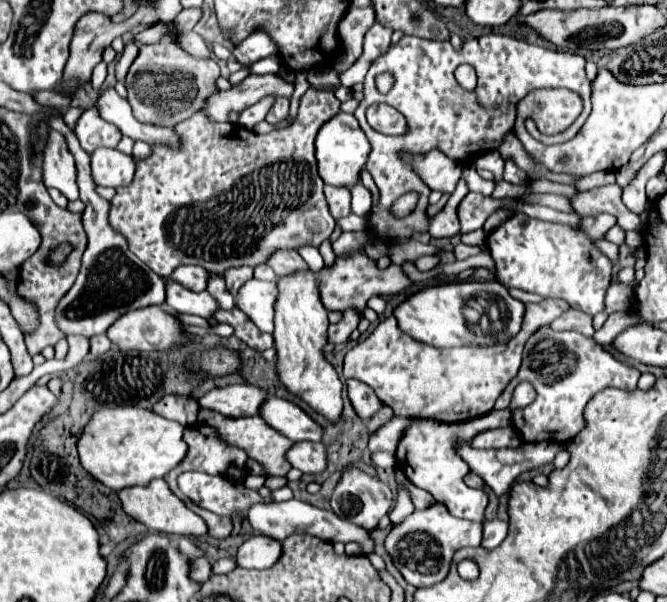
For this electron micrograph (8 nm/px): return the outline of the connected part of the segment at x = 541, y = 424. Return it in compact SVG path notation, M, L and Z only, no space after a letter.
M542 325L524 345L524 363L518 371L518 375L508 383L508 387L504 389L504 393L498 397L494 409L504 409L508 407L510 403L510 397L512 397L512 391L518 383L522 381L528 381L534 385L536 389L536 401L520 411L516 411L512 423L514 427L520 431L522 439L524 441L548 441L548 439L556 439L558 443L568 443L570 439L574 439L582 427L584 427L584 417L582 417L582 411L586 407L586 403L602 389L606 387L618 387L618 389L626 389L626 391L632 391L636 389L636 383L638 383L638 377L640 377L640 371L624 361L618 361L610 351L606 351L602 345L598 345L594 339L588 339L580 333L574 333L574 331L554 331L550 325Z

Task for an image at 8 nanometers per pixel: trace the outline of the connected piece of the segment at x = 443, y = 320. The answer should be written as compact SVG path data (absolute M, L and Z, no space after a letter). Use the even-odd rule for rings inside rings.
M486 281L486 283L454 283L454 285L438 285L438 287L428 287L412 297L408 297L400 307L394 309L394 317L398 319L398 325L406 335L410 335L416 341L424 341L432 347L460 347L460 345L492 345L492 343L504 343L512 337L518 335L522 317L524 317L524 303L510 297L506 287L502 287L498 281ZM486 291L490 295L496 295L504 299L508 307L508 317L506 317L506 327L504 331L496 335L476 335L470 331L468 321L464 317L464 307L470 297L476 293Z

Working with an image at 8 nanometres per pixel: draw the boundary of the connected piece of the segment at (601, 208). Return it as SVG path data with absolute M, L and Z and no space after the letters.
M606 185L592 191L582 191L576 197L572 197L572 207L576 215L598 215L598 213L610 213L618 219L618 225L624 231L638 229L642 225L640 215L632 213L620 199L622 187L620 185Z

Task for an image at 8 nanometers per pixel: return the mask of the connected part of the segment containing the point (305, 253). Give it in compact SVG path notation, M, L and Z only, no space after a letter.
M306 245L306 247L300 247L300 249L298 249L298 253L304 257L304 261L308 263L308 267L310 267L310 271L312 271L312 273L318 273L318 271L320 271L320 267L324 267L322 255L318 253L318 249L316 249L316 247Z

